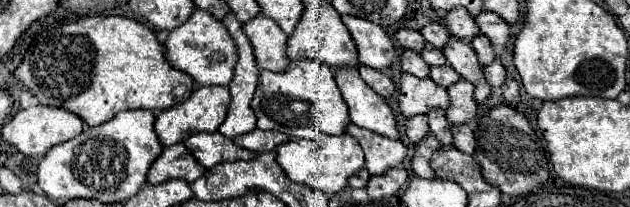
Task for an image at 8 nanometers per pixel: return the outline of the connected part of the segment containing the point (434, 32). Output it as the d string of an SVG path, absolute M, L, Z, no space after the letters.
M427 23L425 27L419 29L419 33L423 35L423 39L425 39L427 43L431 43L431 45L437 47L437 49L441 49L441 47L449 41L449 37L451 37L441 23Z

